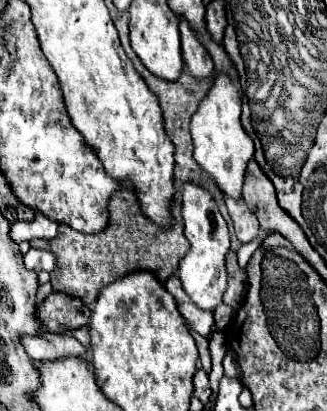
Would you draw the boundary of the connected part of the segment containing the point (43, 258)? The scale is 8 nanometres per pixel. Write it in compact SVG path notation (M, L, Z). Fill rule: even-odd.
M29 250L27 254L25 254L25 268L29 268L29 270L35 270L35 272L39 272L39 270L55 270L57 268L57 256L53 254L53 252L47 252L47 250Z

